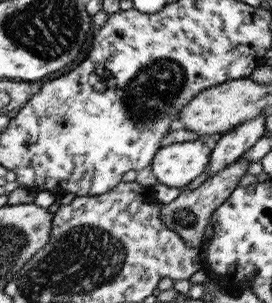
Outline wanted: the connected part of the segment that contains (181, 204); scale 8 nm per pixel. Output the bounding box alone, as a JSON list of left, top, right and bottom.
[161,157,252,247]

